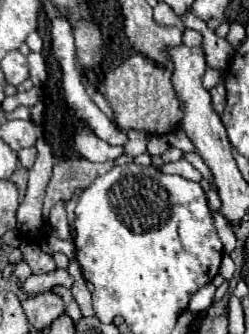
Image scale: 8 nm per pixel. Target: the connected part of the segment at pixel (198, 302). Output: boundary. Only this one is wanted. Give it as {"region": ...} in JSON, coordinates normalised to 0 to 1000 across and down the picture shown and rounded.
{"region":[[[859,847],[819,853],[811,865],[795,865],[795,871],[771,883],[771,895],[763,895],[763,907],[755,907],[755,925],[779,931],[779,937],[827,931],[827,925],[859,907],[859,877],[867,877]]]}

